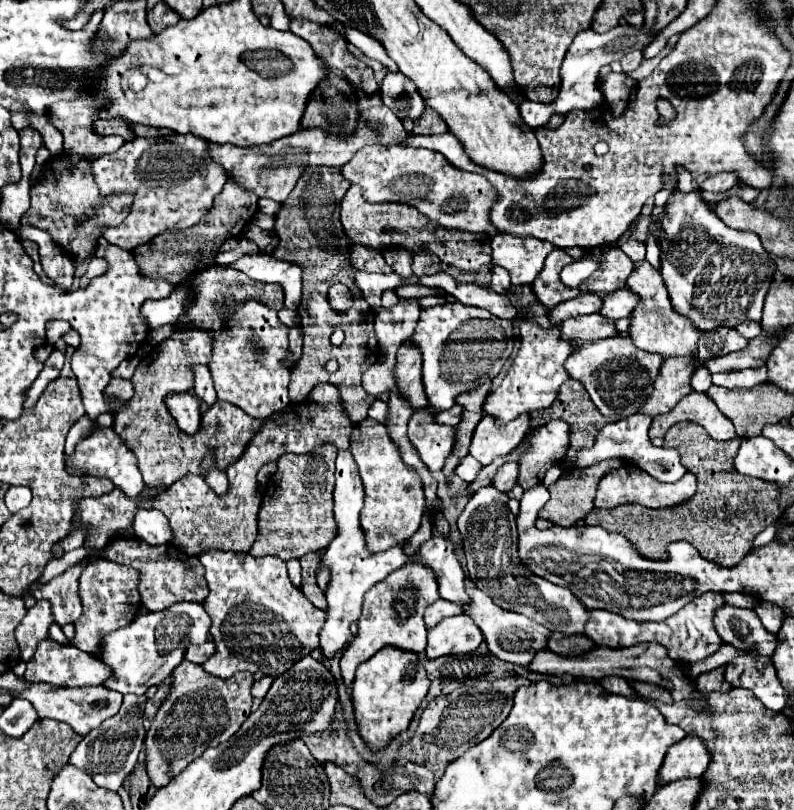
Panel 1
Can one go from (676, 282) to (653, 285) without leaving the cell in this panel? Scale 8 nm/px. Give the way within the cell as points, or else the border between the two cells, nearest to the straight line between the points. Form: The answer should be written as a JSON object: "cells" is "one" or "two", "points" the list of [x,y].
{"cells":"two","points":[[660,271],[674,309],[678,313],[684,314],[688,319],[691,319],[692,323],[695,323],[701,331]]}

